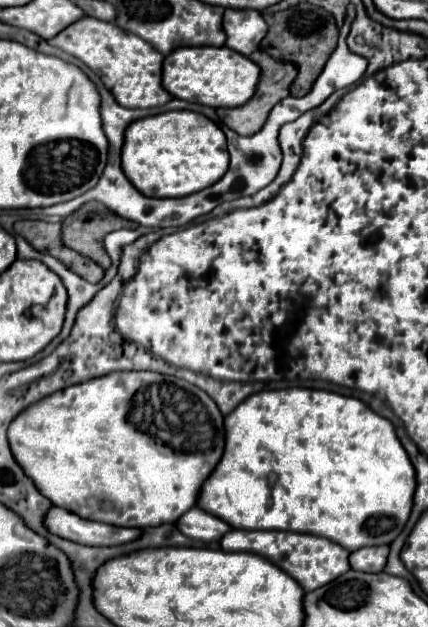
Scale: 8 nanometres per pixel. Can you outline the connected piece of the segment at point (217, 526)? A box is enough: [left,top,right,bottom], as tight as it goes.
[176,507,230,543]

